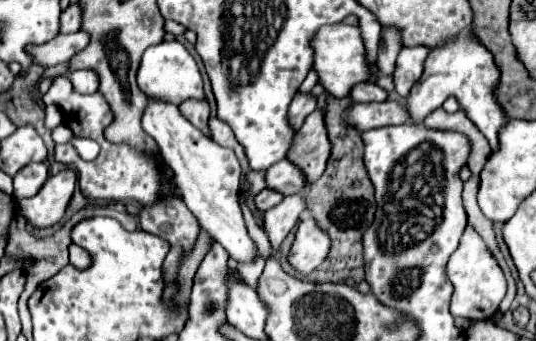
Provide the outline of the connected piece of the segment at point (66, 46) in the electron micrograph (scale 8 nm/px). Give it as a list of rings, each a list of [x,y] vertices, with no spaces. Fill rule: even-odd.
[[[77,31],[69,35],[57,35],[55,39],[41,47],[27,47],[27,51],[35,57],[37,65],[47,69],[61,61],[69,61],[73,55],[83,51],[89,45],[89,39],[91,35],[87,31]]]

